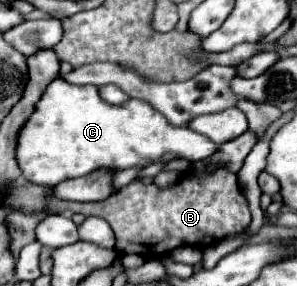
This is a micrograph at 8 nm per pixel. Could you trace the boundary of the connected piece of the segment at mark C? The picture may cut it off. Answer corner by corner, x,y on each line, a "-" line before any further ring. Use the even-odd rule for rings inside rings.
55,79
35,105
35,111
17,133
17,165
27,181
51,185
83,177
99,167
123,171
135,165
151,165
155,161
189,159
203,161
217,151
213,141
183,127
171,127
149,103
127,99
123,105
109,105
99,97
95,85
69,85

